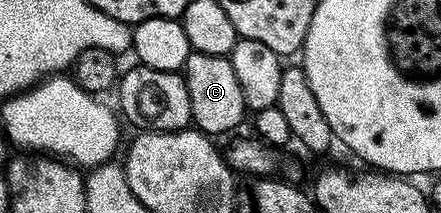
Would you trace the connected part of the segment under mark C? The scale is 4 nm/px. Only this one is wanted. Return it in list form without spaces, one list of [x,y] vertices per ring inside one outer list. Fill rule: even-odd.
[[[191,52],[182,70],[186,91],[190,91],[191,124],[201,133],[217,135],[236,129],[244,121],[244,113],[249,112],[248,100],[234,75],[234,67],[228,57]]]

